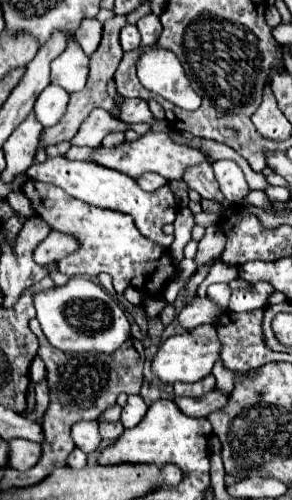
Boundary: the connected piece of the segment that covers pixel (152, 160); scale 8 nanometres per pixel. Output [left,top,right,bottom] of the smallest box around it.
[89,131,205,181]

